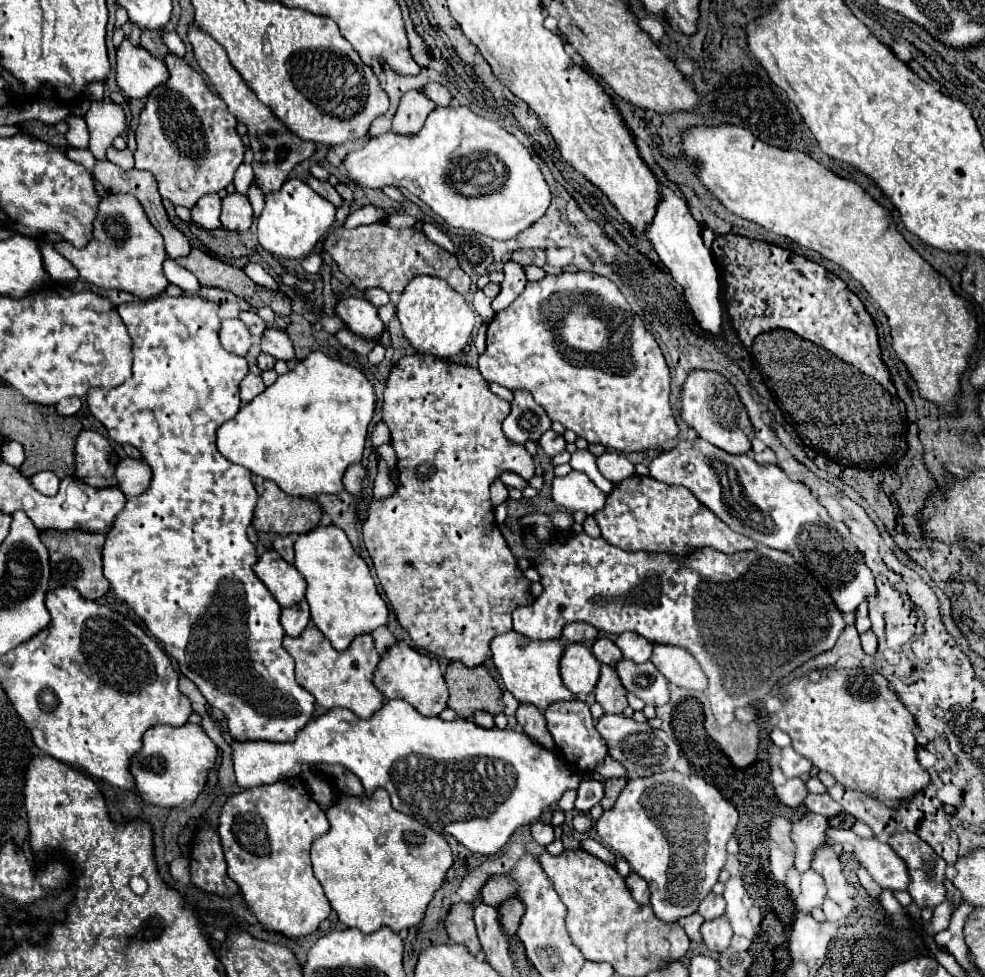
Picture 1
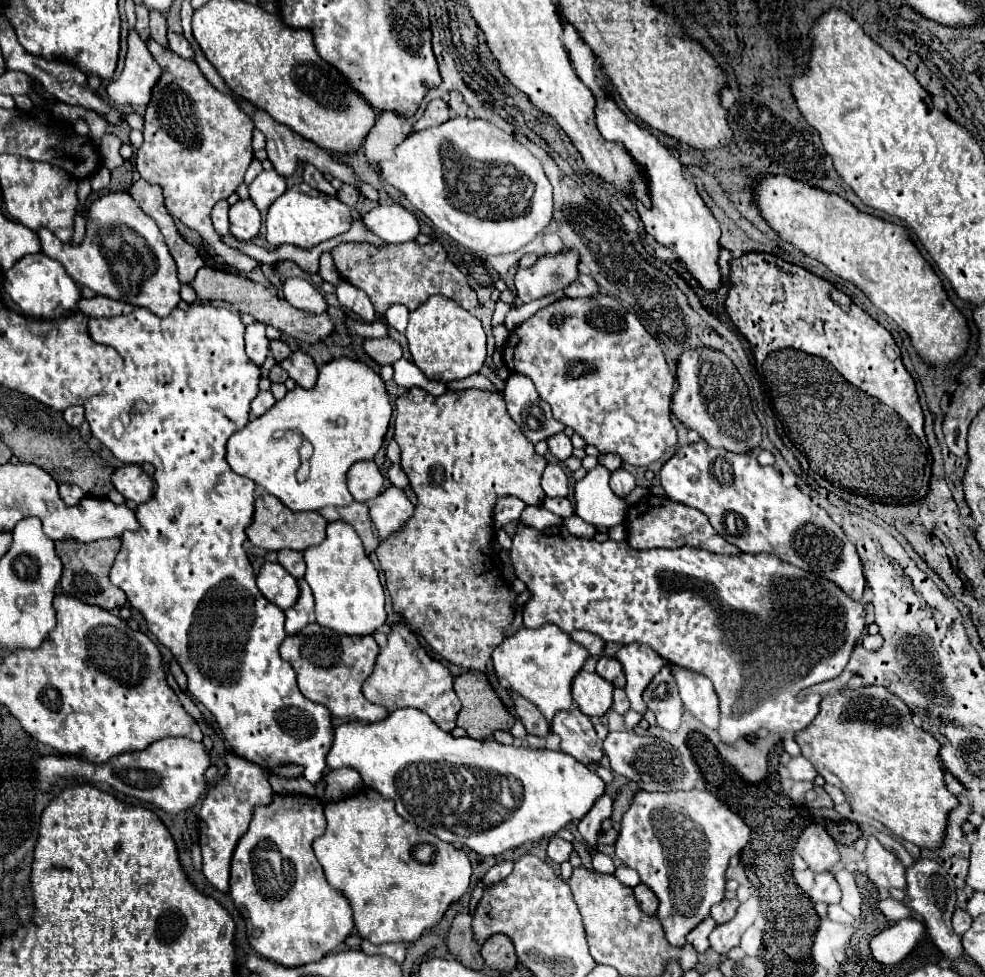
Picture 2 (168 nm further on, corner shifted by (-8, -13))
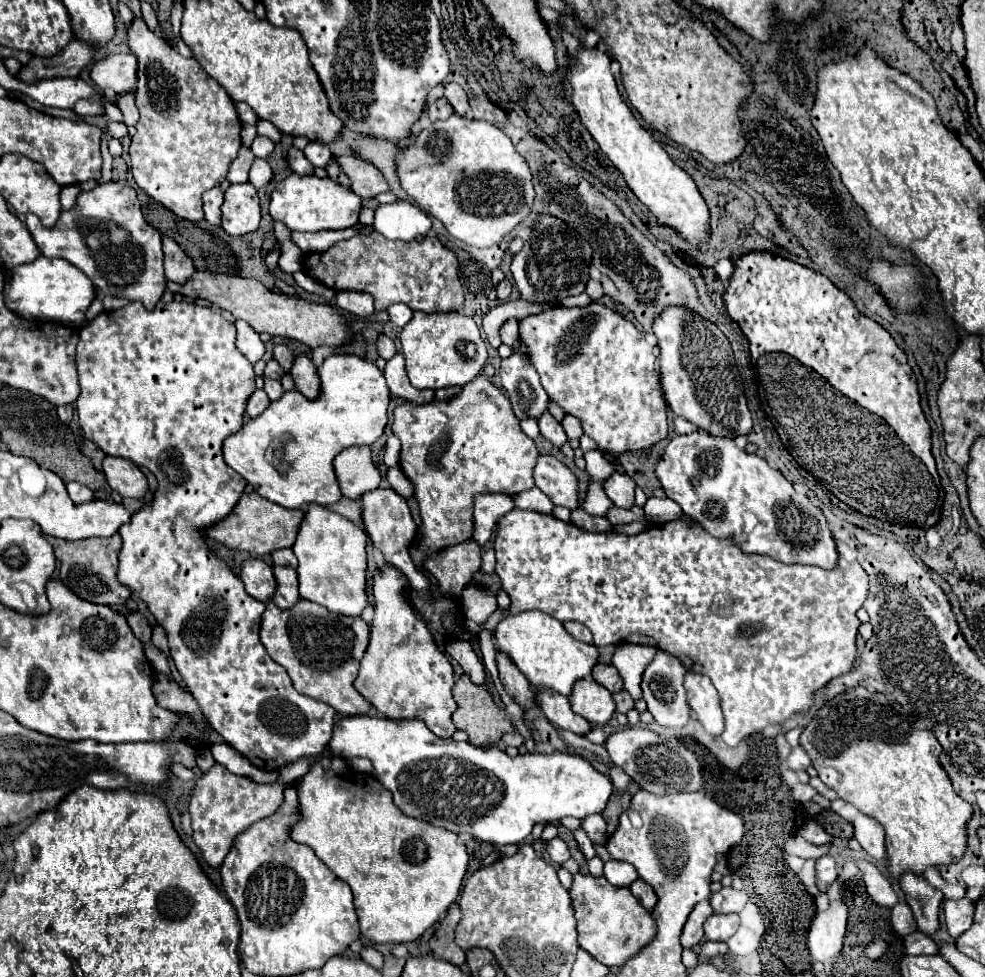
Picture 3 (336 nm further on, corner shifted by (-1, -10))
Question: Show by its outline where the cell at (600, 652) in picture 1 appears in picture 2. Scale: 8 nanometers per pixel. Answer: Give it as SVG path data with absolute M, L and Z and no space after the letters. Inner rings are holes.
M600 657L598 659L598 667L596 673L600 677L604 677L606 681L610 681L616 687L624 687L626 679L624 679L624 669L622 665L616 661L616 657Z

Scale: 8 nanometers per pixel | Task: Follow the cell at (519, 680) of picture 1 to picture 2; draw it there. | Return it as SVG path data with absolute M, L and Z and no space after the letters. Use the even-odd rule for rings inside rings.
M552 625L540 629L520 629L492 653L498 677L508 681L512 693L532 701L548 721L552 721L556 711L572 709L572 679L582 669L588 657L590 655L582 645L574 643L570 635L558 631L558 627Z

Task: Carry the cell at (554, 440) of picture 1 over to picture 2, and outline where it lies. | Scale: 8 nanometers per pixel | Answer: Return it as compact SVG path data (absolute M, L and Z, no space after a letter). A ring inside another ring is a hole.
M558 433L548 439L548 447L558 461L566 461L572 455L573 445L564 433Z

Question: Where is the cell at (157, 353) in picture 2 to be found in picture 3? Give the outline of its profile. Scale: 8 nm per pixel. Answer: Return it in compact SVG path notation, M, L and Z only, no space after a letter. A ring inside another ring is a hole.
M131 302L125 308L111 310L111 312L101 312L93 322L85 322L81 326L75 362L77 362L77 374L79 374L79 386L81 386L81 394L75 402L75 406L77 406L77 412L79 412L79 422L81 422L81 428L85 432L85 438L95 442L105 454L123 456L123 458L129 458L131 462L135 462L137 466L149 468L159 480L159 488L153 494L151 504L147 504L139 512L135 512L131 522L123 524L121 530L119 530L119 534L123 538L123 548L121 548L121 554L119 554L119 572L117 572L119 582L125 584L127 588L131 588L131 592L135 596L139 596L149 606L155 620L167 630L171 658L173 658L179 674L183 676L185 686L195 696L195 700L201 706L201 710L203 710L205 718L209 720L211 728L215 728L215 732L221 734L237 752L241 752L247 760L251 760L251 764L255 764L257 768L263 768L263 770L279 770L281 766L291 764L299 758L319 756L331 740L335 710L329 704L321 702L321 700L299 694L293 688L291 678L287 676L285 668L279 668L279 664L275 664L267 656L267 652L265 652L265 648L259 640L259 626L261 626L261 614L265 610L265 604L259 602L259 600L253 600L245 592L245 586L243 586L241 578L235 576L223 560L219 560L213 552L209 552L209 548L205 544L205 538L203 538L203 530L207 526L217 524L219 520L223 520L233 510L241 492L247 486L243 476L239 476L239 472L229 468L223 460L223 454L221 454L223 440L227 436L231 436L233 432L241 430L247 400L255 392L253 364L235 348L235 324L227 322L219 312L211 310L209 306L199 306L199 304L191 304L191 302L169 302L169 304L159 302L155 306L155 310L145 310L143 304Z

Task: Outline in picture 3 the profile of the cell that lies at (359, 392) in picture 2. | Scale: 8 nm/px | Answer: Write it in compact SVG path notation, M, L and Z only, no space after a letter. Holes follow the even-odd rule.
M333 354L319 368L319 376L323 390L317 400L307 400L297 390L285 392L279 400L271 402L261 416L247 422L239 432L231 434L223 442L225 462L237 470L259 496L283 508L301 508L311 502L321 506L335 504L341 498L341 492L333 472L333 458L349 446L371 446L387 426L391 392L383 372L375 364L359 356ZM335 400L339 400L339 404ZM283 434L291 437L282 439ZM279 438L281 446L274 450L271 464L267 460L267 450ZM283 446L283 457L289 468L281 473Z

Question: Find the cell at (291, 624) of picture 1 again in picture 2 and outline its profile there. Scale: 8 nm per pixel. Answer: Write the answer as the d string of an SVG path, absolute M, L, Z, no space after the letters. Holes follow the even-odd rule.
M298 579L298 585L302 589L300 599L296 601L294 607L286 609L286 633L288 635L296 635L296 631L302 631L312 621L312 607L314 607L312 591L304 579Z

